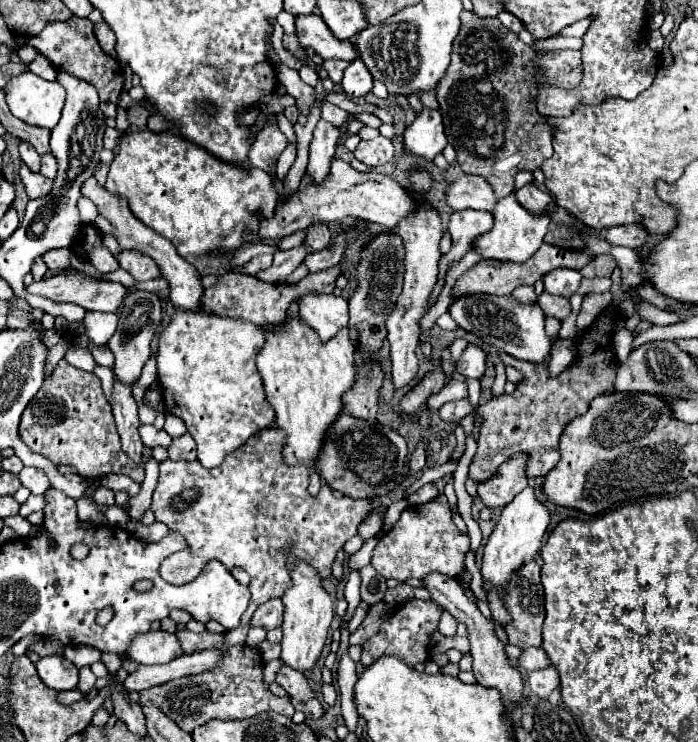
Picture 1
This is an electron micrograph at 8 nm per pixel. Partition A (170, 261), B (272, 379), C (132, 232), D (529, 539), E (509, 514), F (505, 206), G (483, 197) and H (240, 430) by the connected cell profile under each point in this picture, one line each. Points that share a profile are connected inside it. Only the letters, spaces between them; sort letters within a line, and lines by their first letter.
A C
B
D E
F
G
H

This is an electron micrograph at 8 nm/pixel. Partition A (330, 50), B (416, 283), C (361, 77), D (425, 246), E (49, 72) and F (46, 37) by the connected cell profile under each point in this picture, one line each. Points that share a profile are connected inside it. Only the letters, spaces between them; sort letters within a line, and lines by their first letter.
A
B D
C
E
F

